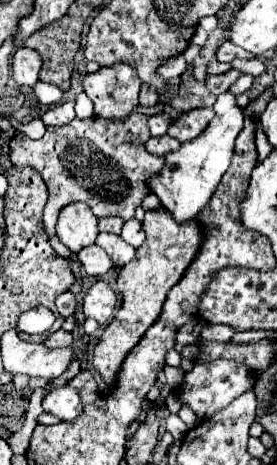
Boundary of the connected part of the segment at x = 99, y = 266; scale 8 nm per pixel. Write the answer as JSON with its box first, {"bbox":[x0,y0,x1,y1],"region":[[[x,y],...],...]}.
{"bbox":[77,244,115,278],"region":[[[97,244],[83,248],[77,254],[77,258],[79,258],[83,270],[87,272],[87,276],[95,276],[95,278],[97,276],[103,276],[105,272],[109,272],[115,266],[113,260],[109,258],[109,254],[103,248],[99,248]]]}

